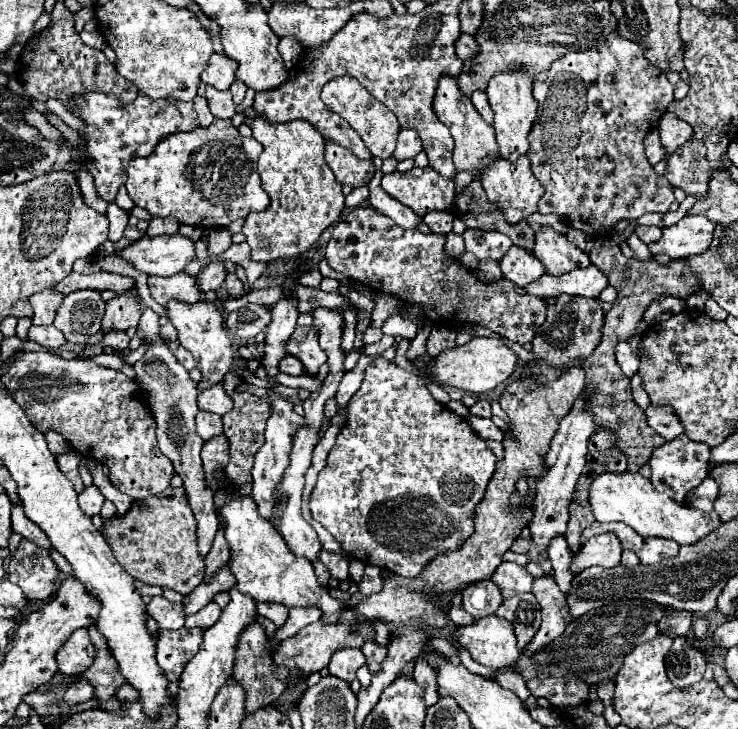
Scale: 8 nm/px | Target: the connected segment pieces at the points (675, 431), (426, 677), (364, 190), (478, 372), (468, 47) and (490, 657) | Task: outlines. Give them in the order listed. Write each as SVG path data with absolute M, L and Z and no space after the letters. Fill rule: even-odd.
M650 405L646 409L646 417L648 417L648 425L666 441L676 439L678 435L684 433L682 423L678 421L676 413L670 407L654 407Z
M420 657L416 661L416 669L414 669L414 681L422 687L422 697L424 697L424 705L432 707L438 701L438 691L436 691L436 671L428 665L428 661L424 657Z
M368 185L352 189L352 193L346 197L346 207L358 207L366 199L368 199Z
M474 337L462 347L454 347L434 359L428 371L436 373L438 381L448 387L458 387L472 393L486 393L508 381L516 369L518 355L500 337Z
M462 33L460 39L456 41L456 53L458 53L458 57L460 57L462 61L470 61L470 59L474 59L474 57L478 55L478 45L476 45L474 37Z
M488 615L484 619L478 619L474 625L458 627L456 637L470 651L470 655L476 663L490 667L492 671L516 671L516 661L522 651L516 647L514 629L506 619L500 619L496 615Z

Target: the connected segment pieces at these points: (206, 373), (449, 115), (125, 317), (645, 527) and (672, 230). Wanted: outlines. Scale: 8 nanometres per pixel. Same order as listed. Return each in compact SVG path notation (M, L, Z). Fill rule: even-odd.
M170 301L166 311L170 315L170 323L178 331L180 345L186 347L196 359L196 365L202 373L202 385L212 387L216 383L222 383L224 375L234 367L236 351L234 351L232 339L228 337L228 331L224 329L222 311L218 309L218 305L212 303L212 301L198 301L194 305L186 305L186 303L180 303L180 301Z
M442 77L438 83L438 91L434 97L434 111L440 121L452 131L454 137L454 165L458 171L470 171L474 179L482 177L482 171L500 159L498 143L494 137L494 127L488 125L480 113L472 107L472 101L460 93L458 83L452 77Z
M120 293L114 299L106 301L106 315L102 321L102 331L96 333L88 345L94 345L98 341L102 341L102 333L108 329L118 329L118 331L126 331L130 327L136 327L140 321L140 295L138 293Z
M602 473L590 487L590 505L596 521L622 521L642 537L664 537L680 545L694 545L712 533L722 521L716 511L704 513L672 501L672 497L658 493L640 473Z
M686 215L680 223L666 227L660 241L650 243L650 253L666 253L670 259L704 253L712 243L716 223L704 215Z

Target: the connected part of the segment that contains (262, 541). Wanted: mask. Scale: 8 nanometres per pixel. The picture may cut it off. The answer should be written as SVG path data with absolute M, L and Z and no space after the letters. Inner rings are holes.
M234 497L222 507L218 515L226 527L226 539L232 547L230 569L236 577L236 587L242 593L252 595L256 601L278 603L284 607L318 607L322 611L322 621L328 625L336 625L340 621L340 613L350 605L344 601L336 601L330 597L328 587L316 579L312 563L306 557L294 557L288 545L284 545L280 533L272 529L272 523L258 515L256 503L252 497Z

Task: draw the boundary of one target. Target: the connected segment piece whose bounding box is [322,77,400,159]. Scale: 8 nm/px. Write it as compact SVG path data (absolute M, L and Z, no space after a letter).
M336 77L336 79L328 81L322 89L322 101L326 103L326 107L330 111L344 117L352 125L352 129L356 129L360 133L360 137L364 139L366 147L372 151L374 157L380 157L380 159L392 157L396 139L398 139L398 131L400 131L398 119L396 119L396 115L390 113L390 109L384 103L376 101L376 97L372 97L360 85L360 81L356 81L354 77Z

